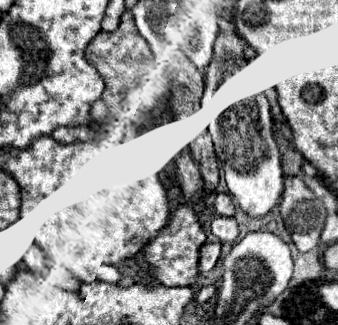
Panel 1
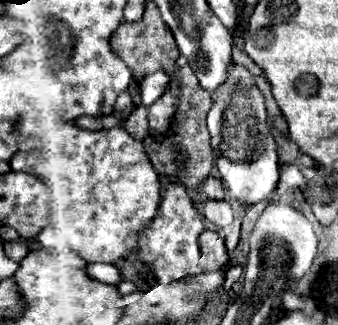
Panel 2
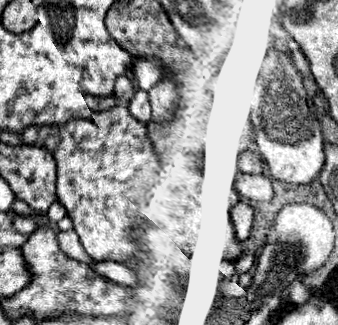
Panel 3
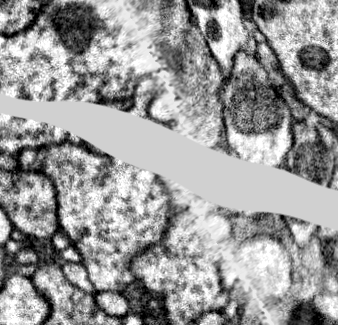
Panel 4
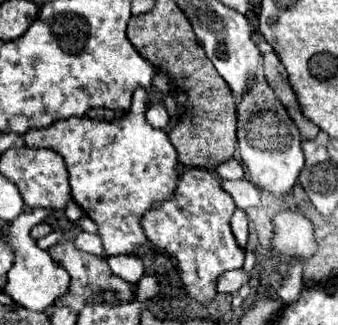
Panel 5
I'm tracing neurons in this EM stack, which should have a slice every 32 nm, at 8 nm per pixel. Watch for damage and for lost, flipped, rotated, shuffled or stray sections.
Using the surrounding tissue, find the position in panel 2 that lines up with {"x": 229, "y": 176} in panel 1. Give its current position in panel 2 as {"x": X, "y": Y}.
{"x": 222, "y": 163}

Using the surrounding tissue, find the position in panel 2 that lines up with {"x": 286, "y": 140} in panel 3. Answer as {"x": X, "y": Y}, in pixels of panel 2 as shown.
{"x": 244, "y": 162}

